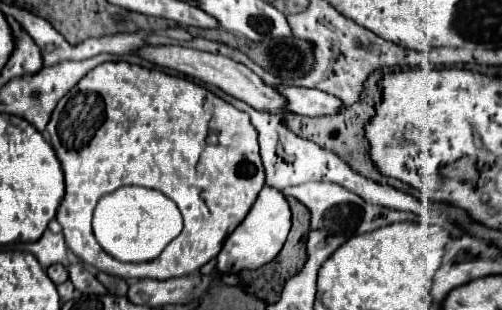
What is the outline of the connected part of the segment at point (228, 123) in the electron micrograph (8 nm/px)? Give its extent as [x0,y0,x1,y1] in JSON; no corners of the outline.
[47,61,265,279]

